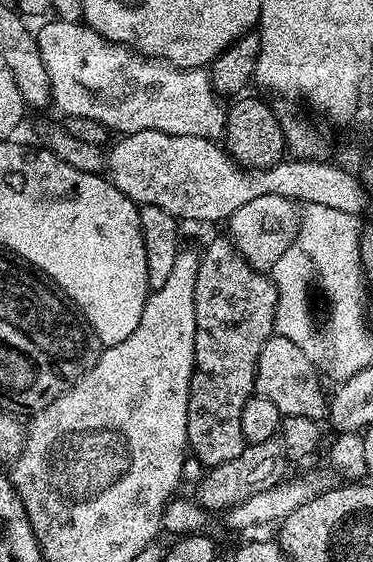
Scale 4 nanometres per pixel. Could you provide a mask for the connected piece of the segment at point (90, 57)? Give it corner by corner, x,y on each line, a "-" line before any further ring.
53,18
52,23
45,25
41,31
35,32
36,44
42,53
42,65
46,65
46,73
50,73
50,89
52,90
52,103
60,110
61,116
73,115
74,117
90,117
90,121
98,121
109,132
119,133
121,136
138,133
139,130
157,130
159,133
174,134
178,137
202,137
215,141
223,140
224,126
228,120
226,103
221,96
216,94
212,88
212,76
207,70
198,67
174,67
170,63
165,63
158,59
137,53
133,48
122,44
106,40
100,34
83,22
67,23
58,18

